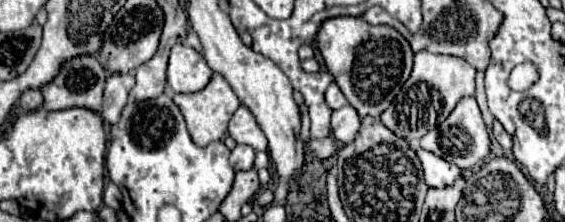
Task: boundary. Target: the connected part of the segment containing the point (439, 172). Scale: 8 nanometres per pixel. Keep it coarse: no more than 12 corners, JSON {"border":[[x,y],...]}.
{"border":[[413,149],[429,187],[451,185],[461,169],[443,157]]}

